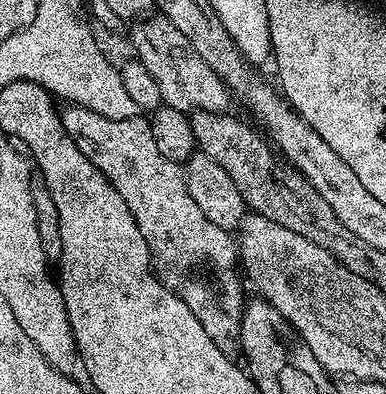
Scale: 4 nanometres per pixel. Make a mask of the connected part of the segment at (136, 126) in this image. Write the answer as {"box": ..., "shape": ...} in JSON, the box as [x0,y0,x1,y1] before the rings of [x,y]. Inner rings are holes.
{"box":[60,104,247,356],"shape":[[[69,104],[66,107],[66,110],[62,109],[60,111],[63,128],[69,133],[71,140],[79,148],[79,152],[83,152],[83,156],[87,156],[87,160],[91,160],[91,164],[95,164],[95,168],[99,168],[99,172],[103,172],[107,176],[107,180],[115,188],[115,192],[119,192],[119,196],[123,196],[123,200],[127,200],[127,208],[131,208],[131,212],[135,216],[135,224],[139,224],[139,232],[143,232],[143,240],[147,240],[147,248],[149,249],[154,274],[157,275],[157,278],[168,290],[175,292],[175,296],[179,296],[179,300],[183,300],[183,304],[187,304],[187,308],[191,308],[191,316],[195,316],[195,320],[199,320],[199,324],[203,324],[207,336],[211,336],[211,340],[215,340],[215,344],[223,353],[230,356],[236,355],[241,344],[241,317],[245,311],[247,293],[245,294],[244,288],[241,287],[243,274],[239,269],[239,246],[234,239],[233,242],[229,239],[232,238],[230,231],[211,224],[211,220],[207,220],[207,216],[203,216],[199,204],[195,204],[195,200],[191,200],[191,196],[187,192],[184,169],[178,163],[167,160],[167,156],[163,156],[163,152],[159,152],[159,148],[155,144],[155,136],[151,136],[148,117],[138,116],[127,120],[107,120],[107,116],[99,116],[99,112],[91,112],[82,106]]]}

